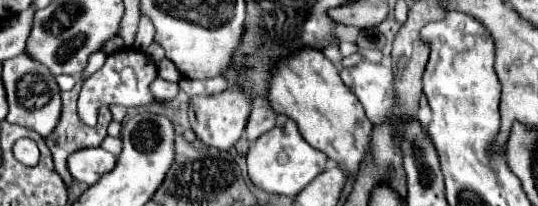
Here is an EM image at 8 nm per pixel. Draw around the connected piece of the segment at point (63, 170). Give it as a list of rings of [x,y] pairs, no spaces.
[[[79,77],[71,91],[61,93],[63,111],[61,111],[59,125],[45,139],[47,147],[53,153],[55,169],[67,185],[73,181],[73,177],[67,171],[67,157],[73,151],[79,151],[79,149],[85,149],[85,147],[99,147],[101,141],[107,137],[107,125],[112,121],[109,108],[103,106],[99,109],[97,127],[93,127],[93,131],[83,131],[83,123],[77,117],[77,97],[79,97],[81,85],[83,85],[83,81]]]

